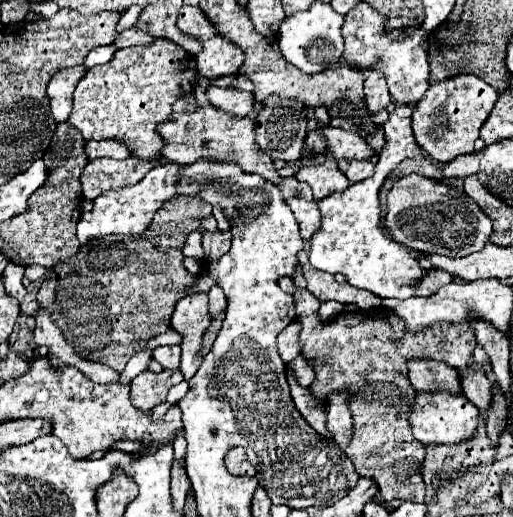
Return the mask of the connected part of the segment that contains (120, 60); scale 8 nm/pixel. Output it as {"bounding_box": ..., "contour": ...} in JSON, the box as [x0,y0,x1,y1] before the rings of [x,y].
{"bounding_box":[69,38,197,158],"contour":[[[159,38],[159,42],[153,42],[151,46],[121,48],[117,50],[113,62],[91,68],[79,80],[75,88],[75,104],[69,116],[69,124],[75,126],[85,140],[121,138],[123,142],[127,142],[131,156],[159,158],[157,150],[161,150],[161,136],[157,134],[157,124],[165,122],[165,118],[171,114],[177,94],[181,94],[183,90],[193,90],[195,78],[197,78],[197,68],[195,68],[193,56],[171,40]]]}

